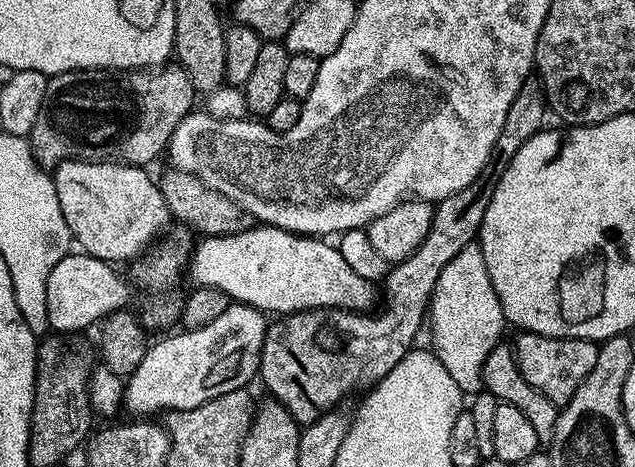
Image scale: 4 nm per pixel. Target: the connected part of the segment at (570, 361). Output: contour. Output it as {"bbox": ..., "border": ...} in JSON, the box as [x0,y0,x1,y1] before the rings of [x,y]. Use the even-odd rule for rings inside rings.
{"bbox":[514,330,599,408],"border":[[[529,330],[517,333],[514,349],[516,363],[530,384],[542,396],[546,396],[558,408],[568,405],[568,401],[578,392],[578,384],[590,376],[594,363],[598,360],[599,345],[591,338],[555,338],[542,336]]]}

